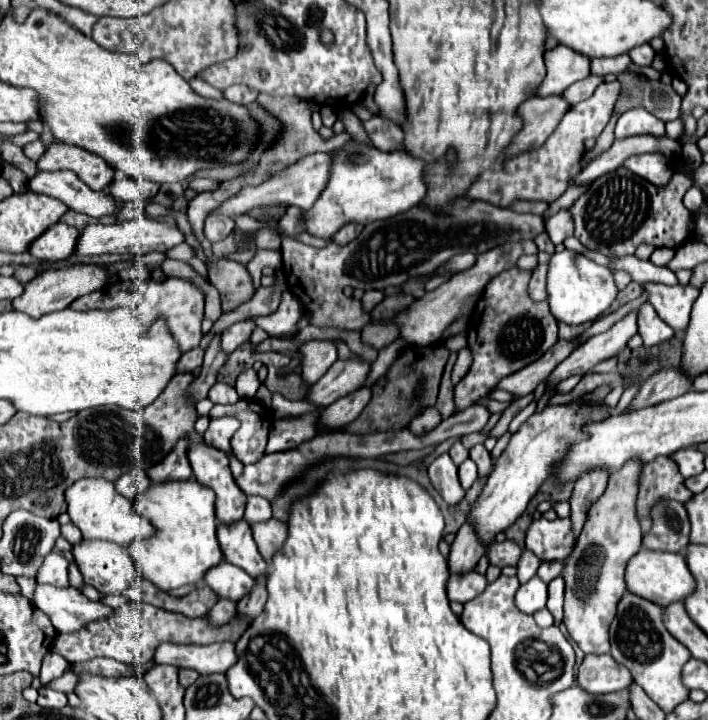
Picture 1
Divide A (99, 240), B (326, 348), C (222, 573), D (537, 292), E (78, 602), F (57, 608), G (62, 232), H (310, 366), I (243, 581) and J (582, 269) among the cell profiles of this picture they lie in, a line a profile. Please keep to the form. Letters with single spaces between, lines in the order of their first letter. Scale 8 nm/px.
A
B H
C I
D
E F
G
J

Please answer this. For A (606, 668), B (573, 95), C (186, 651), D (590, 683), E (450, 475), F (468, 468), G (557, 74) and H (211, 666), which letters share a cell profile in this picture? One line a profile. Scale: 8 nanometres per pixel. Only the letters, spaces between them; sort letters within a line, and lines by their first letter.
A D
B
C H
E
F
G

